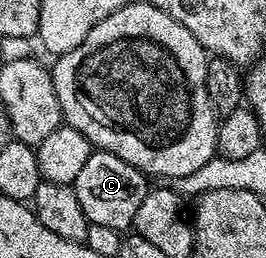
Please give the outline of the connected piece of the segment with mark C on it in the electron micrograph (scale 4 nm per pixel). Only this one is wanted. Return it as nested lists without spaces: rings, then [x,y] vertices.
[[[95,150],[89,162],[81,166],[81,174],[77,174],[73,187],[81,202],[81,210],[85,210],[88,224],[113,226],[113,230],[122,233],[134,225],[137,210],[149,191],[149,180],[141,170],[129,166],[129,162],[108,152]]]

